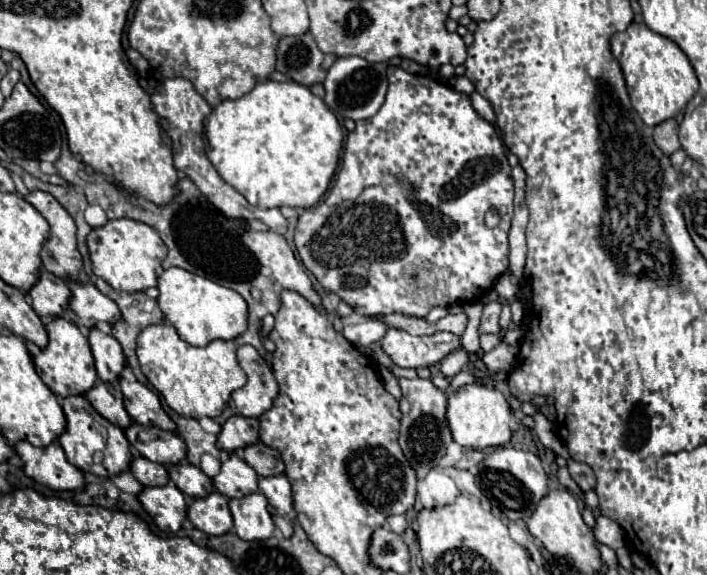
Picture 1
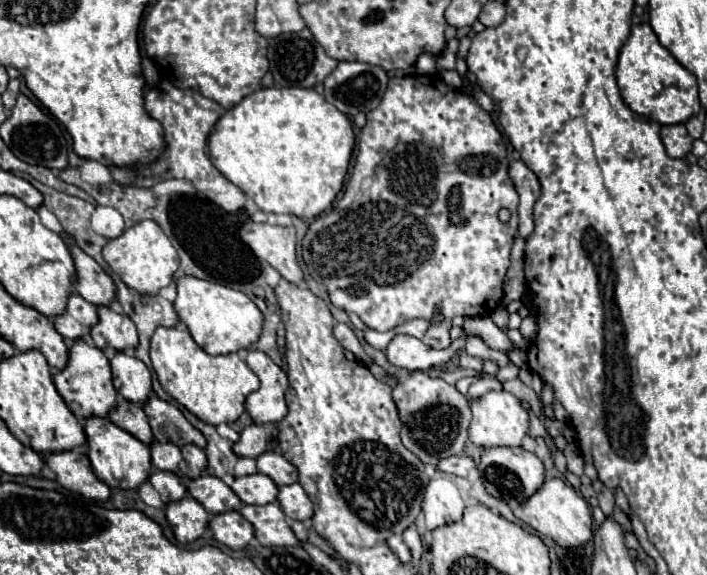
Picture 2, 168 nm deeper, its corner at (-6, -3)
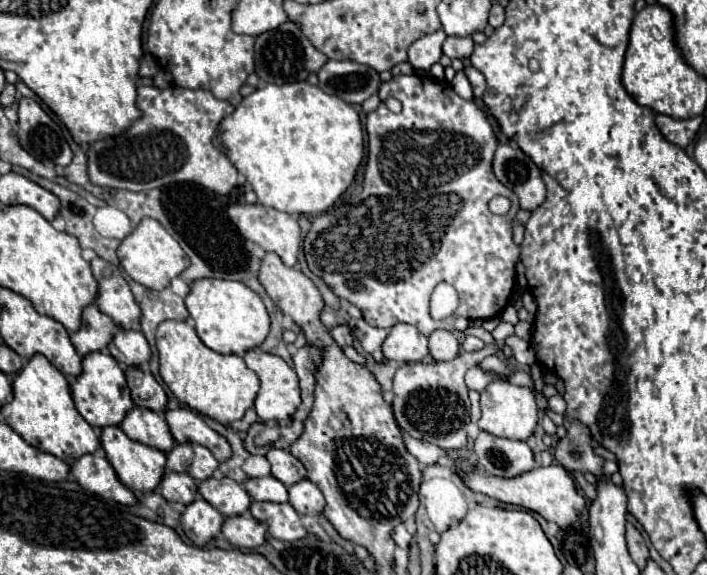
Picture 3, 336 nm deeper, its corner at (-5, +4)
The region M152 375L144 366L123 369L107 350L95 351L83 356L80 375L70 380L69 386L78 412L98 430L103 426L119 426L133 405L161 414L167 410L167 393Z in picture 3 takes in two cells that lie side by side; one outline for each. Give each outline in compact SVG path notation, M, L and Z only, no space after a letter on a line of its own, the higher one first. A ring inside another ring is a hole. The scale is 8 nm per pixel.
M107 350L85 354L82 358L80 375L70 380L69 386L78 412L97 430L103 426L119 426L126 413L133 407L125 369Z
M144 366L125 368L125 378L133 405L163 414L169 406L167 393L152 375Z

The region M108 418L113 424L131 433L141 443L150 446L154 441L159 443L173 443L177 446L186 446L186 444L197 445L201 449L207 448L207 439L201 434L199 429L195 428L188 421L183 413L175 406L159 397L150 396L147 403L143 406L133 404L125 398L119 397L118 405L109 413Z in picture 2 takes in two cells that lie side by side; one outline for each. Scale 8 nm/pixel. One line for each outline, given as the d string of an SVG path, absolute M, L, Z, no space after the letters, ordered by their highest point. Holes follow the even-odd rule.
M152 395L142 407L149 420L155 441L173 443L177 446L193 444L201 449L207 448L205 436L186 419L175 404Z
M119 397L117 407L112 409L108 418L117 427L131 433L133 437L145 445L150 446L155 441L149 420L141 405L133 404L131 401Z

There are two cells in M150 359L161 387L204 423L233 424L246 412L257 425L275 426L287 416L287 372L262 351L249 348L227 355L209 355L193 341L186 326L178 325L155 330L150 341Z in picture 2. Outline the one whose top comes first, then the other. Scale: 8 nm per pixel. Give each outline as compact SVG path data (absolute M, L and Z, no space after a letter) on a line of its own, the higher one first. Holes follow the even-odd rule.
M184 325L158 328L150 341L152 369L161 387L190 413L213 426L237 421L246 412L247 396L259 390L259 378L247 366L247 355L246 349L227 355L209 355L193 341Z
M252 348L248 350L246 362L260 382L259 390L247 396L246 413L257 425L275 426L288 412L285 394L289 389L289 378L285 367Z

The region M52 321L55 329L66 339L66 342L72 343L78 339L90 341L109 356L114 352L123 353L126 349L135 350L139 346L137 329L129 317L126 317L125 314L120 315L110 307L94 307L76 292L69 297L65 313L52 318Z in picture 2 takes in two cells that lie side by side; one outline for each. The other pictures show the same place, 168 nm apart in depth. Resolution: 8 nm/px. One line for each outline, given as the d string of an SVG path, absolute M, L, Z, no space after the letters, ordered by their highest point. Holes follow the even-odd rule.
M74 292L68 299L65 313L52 318L52 321L66 342L72 343L78 339L89 341L92 327L99 322L99 314L97 307Z
M104 306L97 307L97 314L99 322L92 327L90 343L109 356L139 346L137 329L129 317Z

